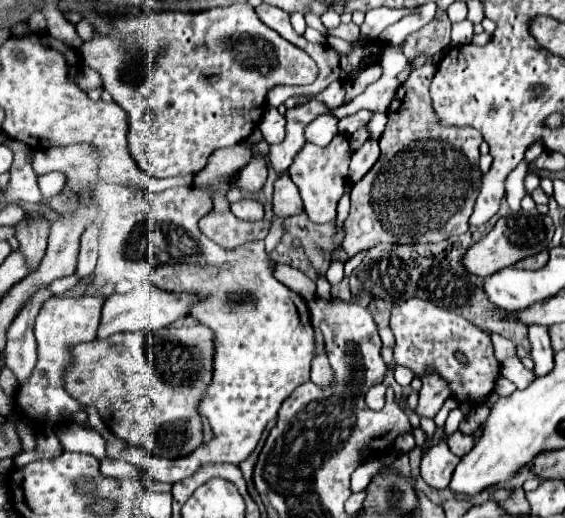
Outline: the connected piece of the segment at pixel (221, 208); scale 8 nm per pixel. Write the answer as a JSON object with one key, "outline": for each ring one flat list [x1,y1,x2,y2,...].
{"outline":[[225,192,223,196,215,196,213,204,215,204,213,212,203,216,203,220,199,220,199,228,201,232,205,232,205,236,215,240,223,248,235,248,249,240,263,240,267,236,269,222,267,220,245,222,233,216,229,212,229,202,225,200]]}

